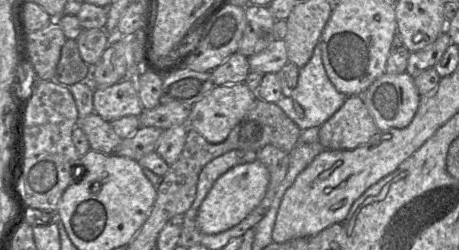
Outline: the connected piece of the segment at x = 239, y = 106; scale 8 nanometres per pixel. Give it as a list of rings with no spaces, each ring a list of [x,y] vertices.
[[[245,83],[215,86],[191,107],[186,127],[201,134],[211,144],[222,143],[250,111],[257,98],[257,94],[253,93]]]

